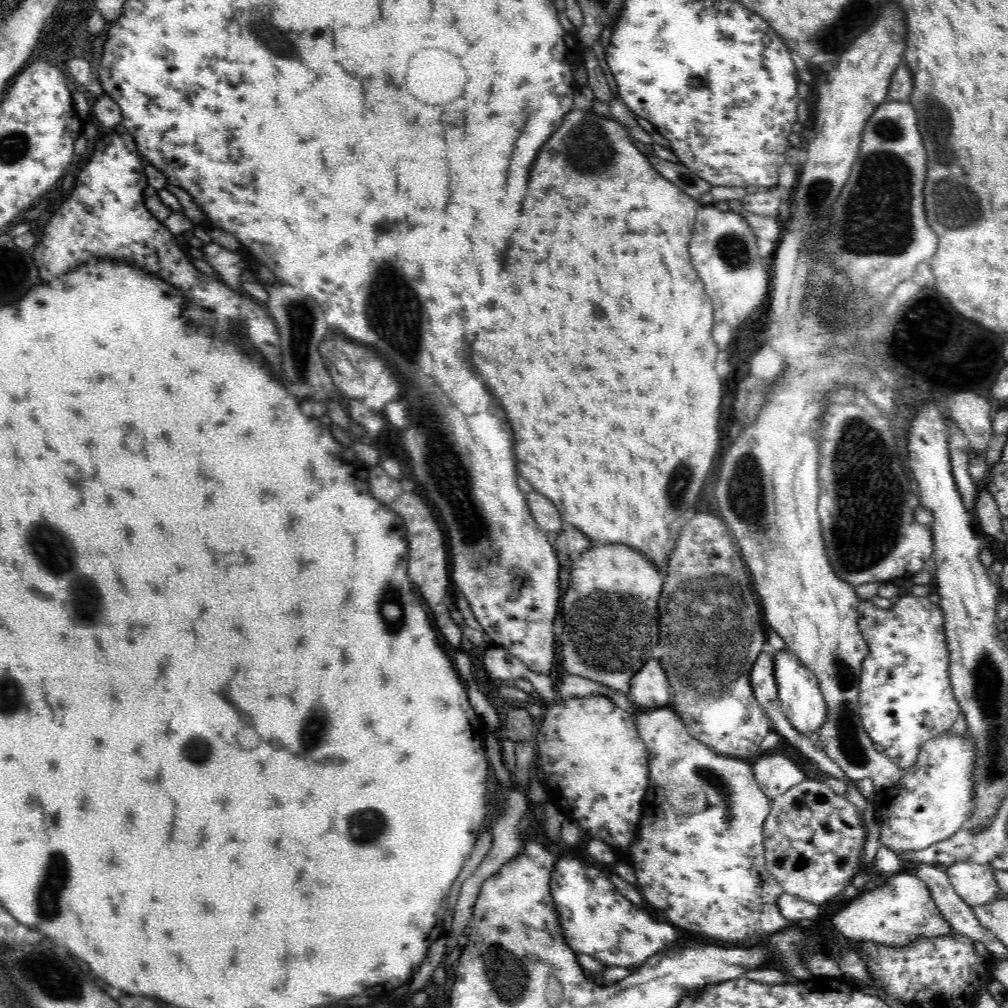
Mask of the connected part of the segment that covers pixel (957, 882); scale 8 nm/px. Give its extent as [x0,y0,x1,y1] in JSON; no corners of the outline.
[945,861,1001,909]

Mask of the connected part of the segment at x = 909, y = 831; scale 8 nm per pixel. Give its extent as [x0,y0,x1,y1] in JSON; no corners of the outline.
[876,729,978,854]

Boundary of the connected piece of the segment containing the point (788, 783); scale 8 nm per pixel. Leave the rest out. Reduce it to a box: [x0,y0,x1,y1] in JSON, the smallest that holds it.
[752,752,807,801]

